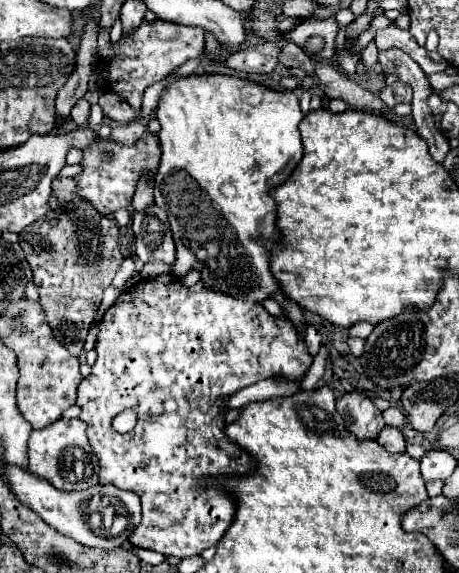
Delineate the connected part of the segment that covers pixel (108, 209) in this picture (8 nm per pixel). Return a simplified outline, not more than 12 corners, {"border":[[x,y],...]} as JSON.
{"border":[[111,139],[83,151],[77,193],[103,215],[127,207],[159,143]]}

